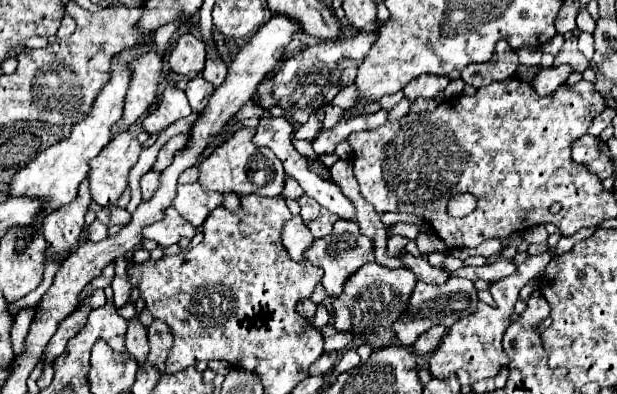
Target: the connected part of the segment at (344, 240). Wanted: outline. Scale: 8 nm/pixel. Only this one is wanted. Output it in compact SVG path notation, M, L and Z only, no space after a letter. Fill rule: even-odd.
M337 220L335 226L333 226L333 232L321 240L315 240L311 244L311 248L307 250L305 258L319 266L325 274L323 274L323 288L327 290L327 298L325 298L325 306L331 306L333 300L337 296L343 294L343 284L351 278L351 272L357 272L363 264L367 262L373 262L375 260L375 254L373 254L373 244L369 238L365 238L359 230L359 224L357 222L347 222L347 220Z

